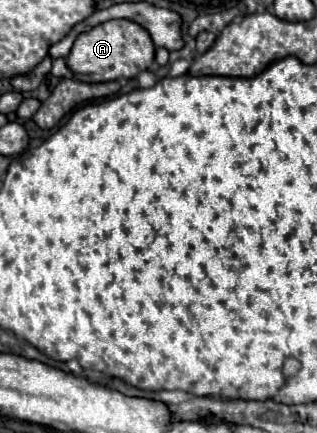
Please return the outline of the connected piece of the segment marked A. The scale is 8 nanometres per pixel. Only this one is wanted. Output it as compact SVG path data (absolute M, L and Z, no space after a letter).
M113 19L105 21L91 31L85 31L77 37L69 57L67 67L71 69L73 77L77 81L85 83L103 83L103 81L115 81L115 79L133 79L141 71L149 69L155 59L155 45L145 29L141 25L129 21L129 19Z

